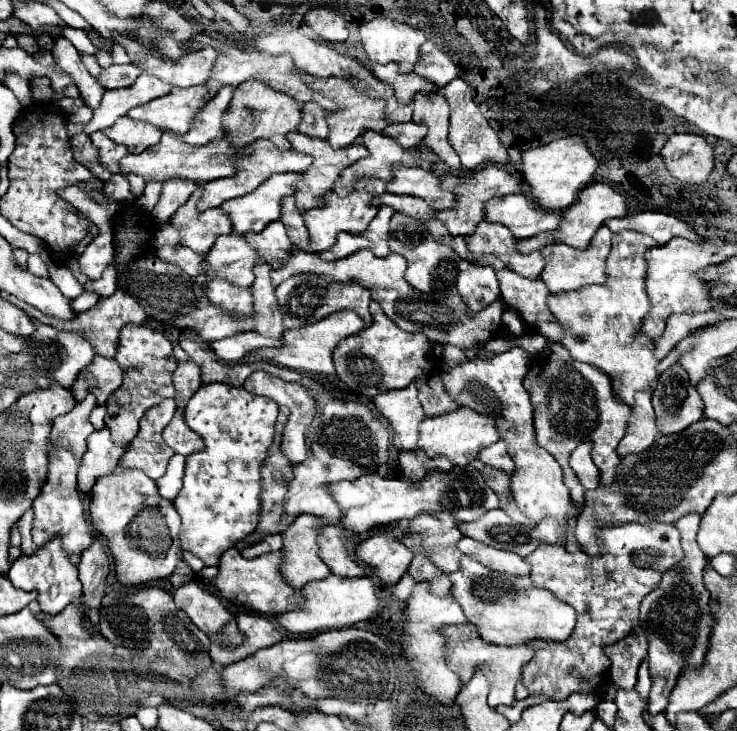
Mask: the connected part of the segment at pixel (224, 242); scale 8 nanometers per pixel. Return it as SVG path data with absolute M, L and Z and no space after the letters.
M229 234L217 238L215 246L205 254L205 274L213 278L229 278L233 286L251 286L253 266L257 264L257 252L247 244L241 234Z

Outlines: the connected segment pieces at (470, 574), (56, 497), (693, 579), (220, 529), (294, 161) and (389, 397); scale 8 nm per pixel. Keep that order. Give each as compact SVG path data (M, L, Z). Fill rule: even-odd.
M463 556L459 570L449 574L451 596L465 612L467 620L477 626L481 638L489 644L525 644L533 638L563 642L573 632L575 610L559 602L551 592L539 590L531 584L529 576L517 578L509 574L499 574L485 568L475 558Z
M49 450L49 476L45 486L41 488L41 494L33 502L33 512L35 512L35 522L33 522L33 542L37 548L45 546L51 542L51 538L61 536L69 538L63 540L63 550L67 556L81 556L81 550L89 548L93 542L91 532L89 532L89 522L85 518L85 508L83 508L83 494L77 490L77 462L69 450Z
M687 514L675 522L681 532L683 560L673 568L665 570L659 586L649 592L639 610L639 624L647 636L649 650L649 676L651 676L651 694L649 694L649 714L665 712L669 694L677 684L681 672L705 662L705 650L709 650L709 634L713 630L713 616L709 610L709 590L703 584L703 572L709 564L709 558L701 552L695 536L699 532L699 514Z
M203 384L185 408L187 424L203 438L205 448L201 452L189 454L185 464L183 488L173 500L183 524L179 532L179 542L183 550L193 552L205 562L205 566L215 566L225 550L235 542L249 536L257 528L259 518L259 472L261 464L267 458L267 450L273 442L277 404L265 396L253 396L245 388L235 388L227 384Z
M257 140L249 146L249 150L245 150L245 158L241 158L241 162L237 164L237 172L231 176L231 178L221 178L217 182L207 182L203 186L203 194L201 194L201 200L199 200L199 210L207 210L207 208L217 208L221 206L225 200L231 200L231 198L239 198L239 196L245 196L249 192L253 192L261 182L265 182L269 176L273 174L279 174L279 172L305 172L309 166L311 166L311 158L305 156L305 154L297 154L293 150L289 152L281 152L277 148L265 148L263 144L265 140Z
M409 384L407 388L381 392L373 398L373 404L393 428L393 446L397 450L417 450L417 426L425 418L417 400L417 386Z

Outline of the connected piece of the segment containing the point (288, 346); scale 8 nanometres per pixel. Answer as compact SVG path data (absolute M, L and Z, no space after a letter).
M335 312L331 316L327 316L325 320L319 320L311 326L303 326L299 330L285 330L283 334L283 344L279 348L261 348L251 352L249 356L253 358L261 358L261 360L271 360L273 364L291 368L291 370L299 370L299 372L313 372L313 374L335 374L335 366L333 366L333 348L337 346L337 342L341 342L343 338L357 334L363 330L363 320L355 314L355 312Z

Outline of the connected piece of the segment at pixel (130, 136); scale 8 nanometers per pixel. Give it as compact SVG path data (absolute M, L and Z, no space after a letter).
M121 116L113 126L105 128L103 134L107 138L113 138L113 142L129 148L129 152L143 152L149 146L155 146L161 140L163 132L147 122L137 122L127 116Z

